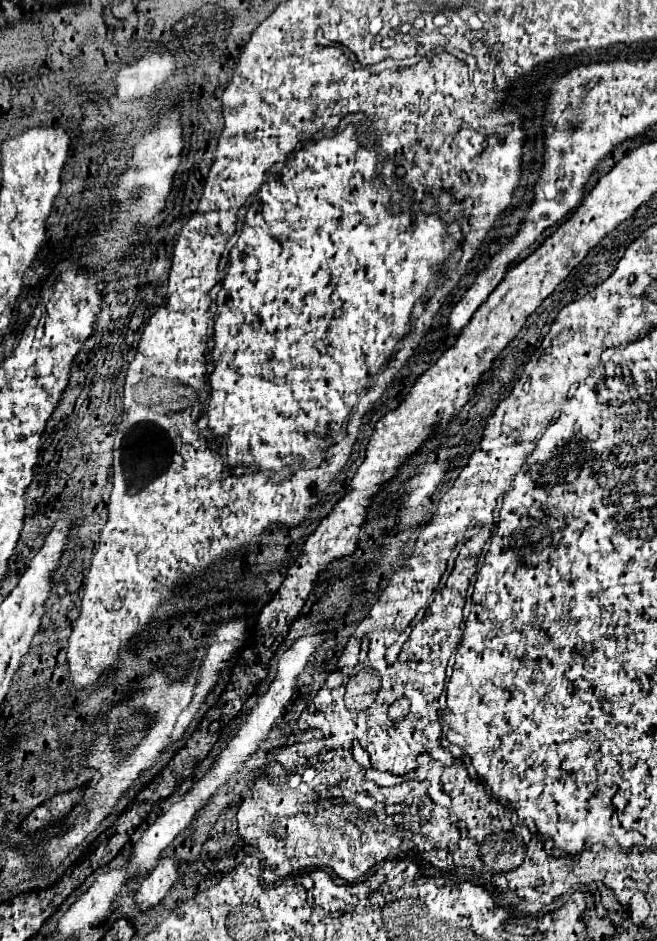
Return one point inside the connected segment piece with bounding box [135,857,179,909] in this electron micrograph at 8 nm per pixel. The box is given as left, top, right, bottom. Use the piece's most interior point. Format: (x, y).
(153, 888)

